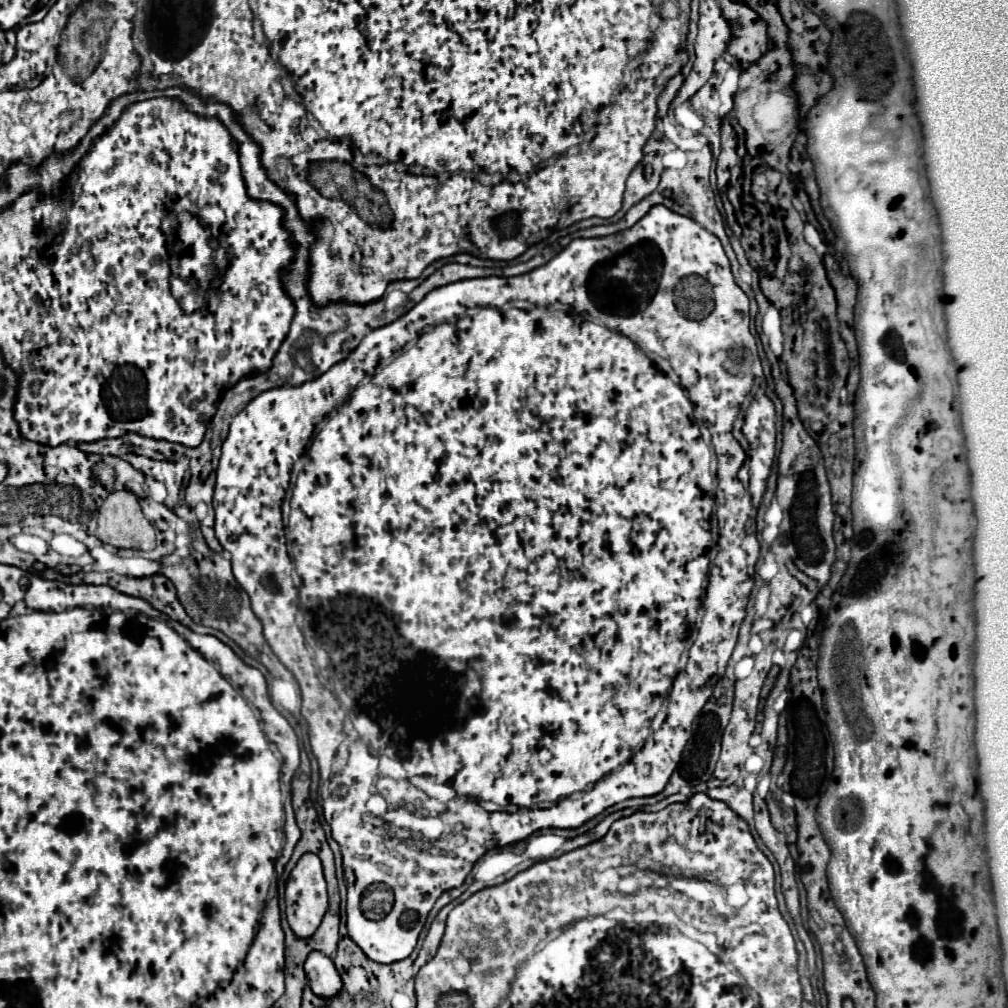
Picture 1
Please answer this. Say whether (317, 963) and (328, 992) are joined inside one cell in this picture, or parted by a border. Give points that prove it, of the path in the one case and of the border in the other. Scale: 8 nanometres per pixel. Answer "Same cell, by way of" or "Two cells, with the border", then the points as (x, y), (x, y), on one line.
Same cell, by way of (326, 977)

